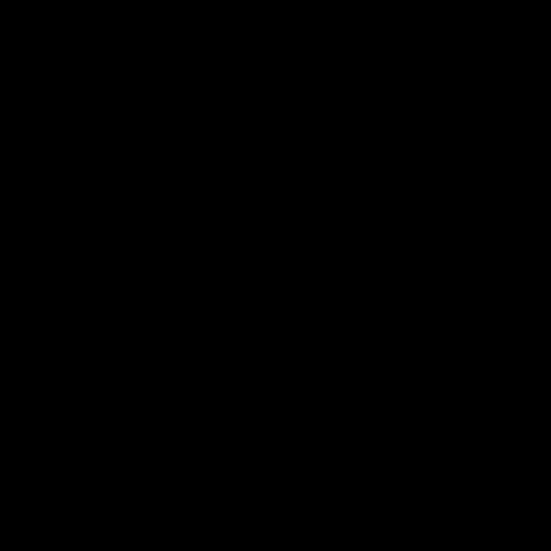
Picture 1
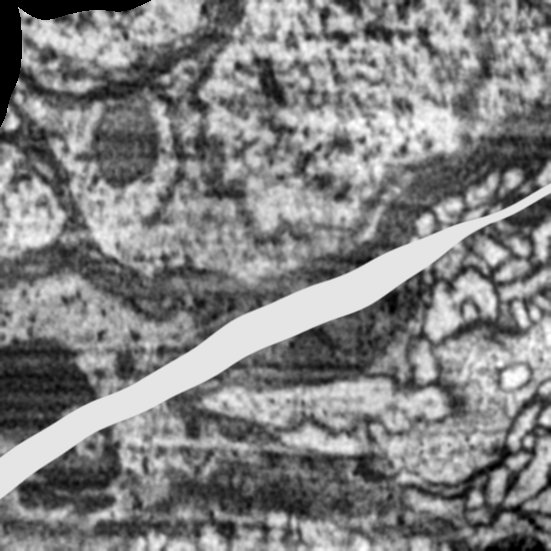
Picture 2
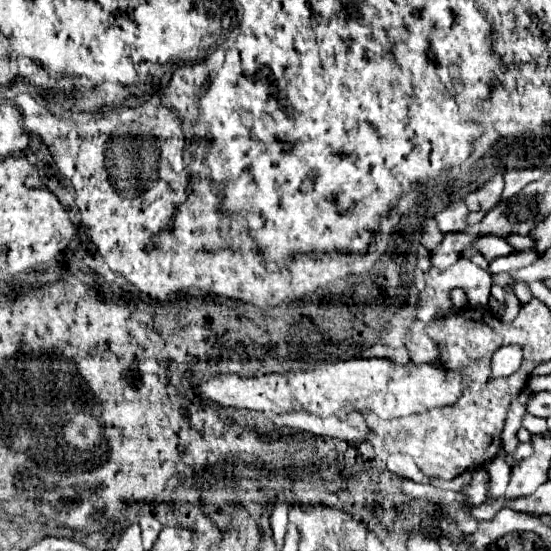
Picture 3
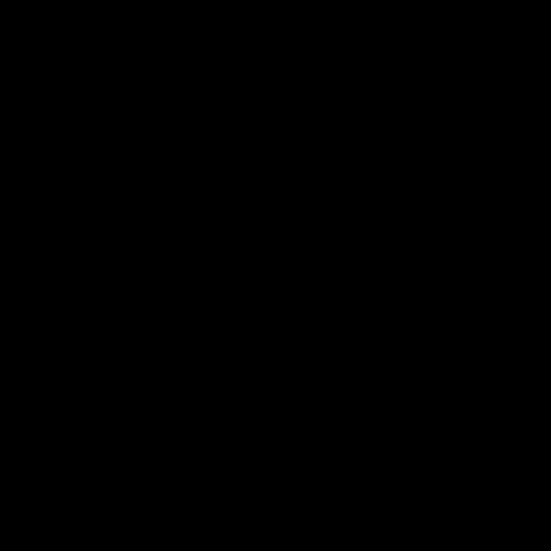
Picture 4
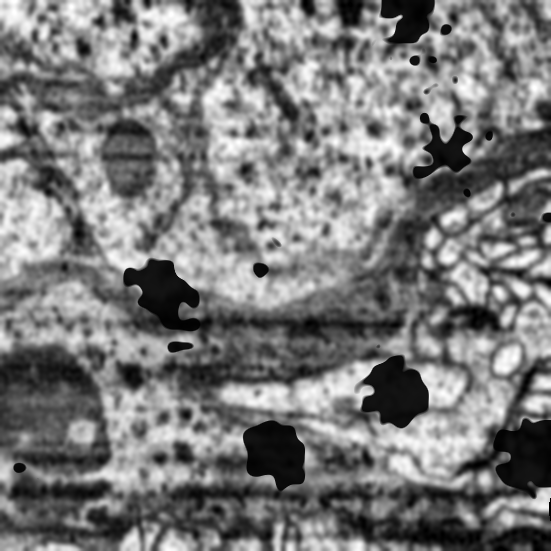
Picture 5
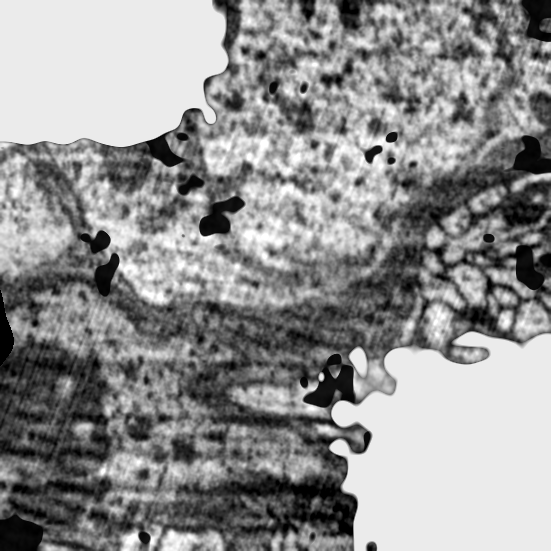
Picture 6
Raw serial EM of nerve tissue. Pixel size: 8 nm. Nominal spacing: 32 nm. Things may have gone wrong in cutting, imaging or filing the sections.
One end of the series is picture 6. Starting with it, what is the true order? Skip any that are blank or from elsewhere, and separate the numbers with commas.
6, 5, 3, 2

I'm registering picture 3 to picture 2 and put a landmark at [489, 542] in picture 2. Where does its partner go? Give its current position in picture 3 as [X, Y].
[487, 539]

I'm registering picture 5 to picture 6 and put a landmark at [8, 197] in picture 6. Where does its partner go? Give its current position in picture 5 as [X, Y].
[8, 197]

